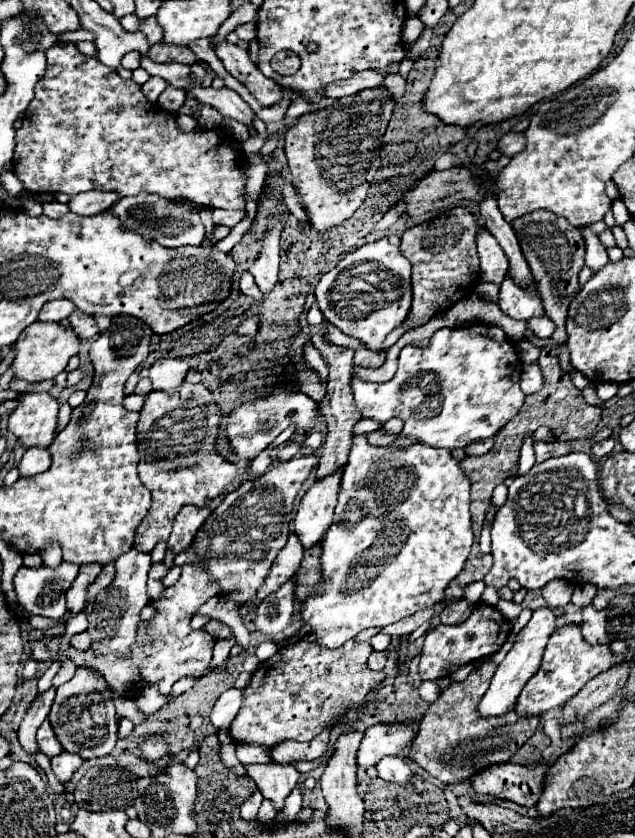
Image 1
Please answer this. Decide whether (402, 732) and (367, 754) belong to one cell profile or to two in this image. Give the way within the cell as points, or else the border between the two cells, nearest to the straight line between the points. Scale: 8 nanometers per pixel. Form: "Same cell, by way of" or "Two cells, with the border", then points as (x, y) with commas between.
Same cell, by way of (382, 741)

